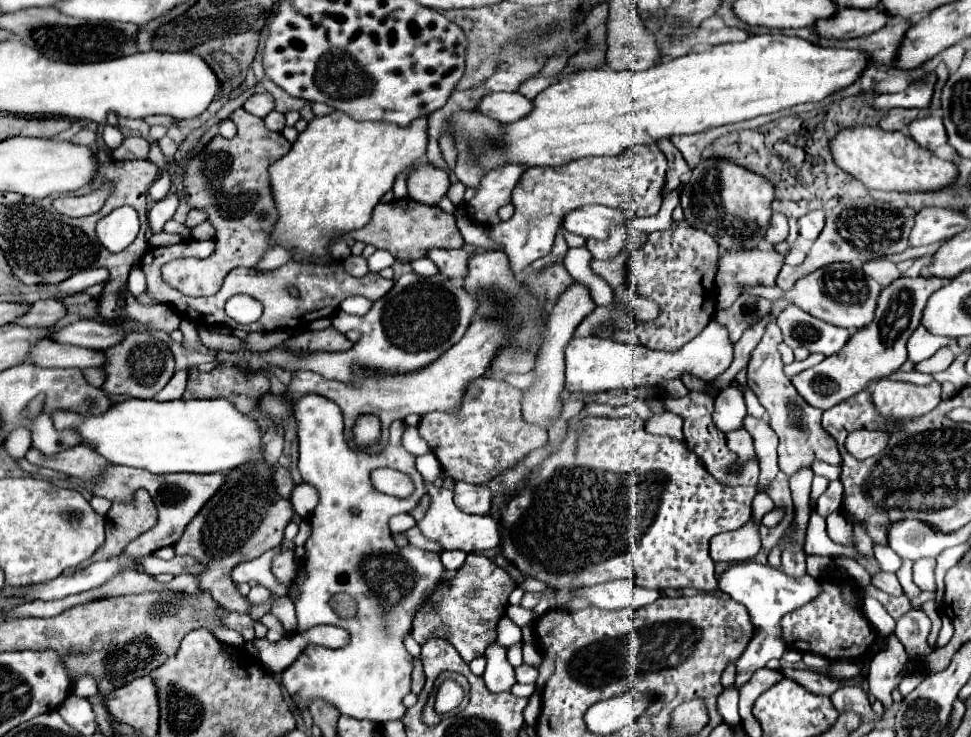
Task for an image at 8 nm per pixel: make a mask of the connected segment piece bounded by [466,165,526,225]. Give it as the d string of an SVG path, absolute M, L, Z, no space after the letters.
M506 165L488 171L480 181L476 197L468 201L466 209L468 215L474 221L484 221L486 225L498 225L498 209L510 203L510 193L524 171L526 171L524 165Z

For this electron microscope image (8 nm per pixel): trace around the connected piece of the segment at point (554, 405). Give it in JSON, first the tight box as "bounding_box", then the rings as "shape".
{"bounding_box":[522,283,596,431],"shape":[[[572,283],[556,301],[556,305],[550,311],[550,319],[548,319],[548,329],[544,335],[544,343],[538,351],[538,361],[534,371],[538,373],[538,379],[534,381],[534,385],[526,391],[524,399],[522,399],[522,417],[526,423],[538,425],[540,429],[548,431],[552,421],[560,417],[560,393],[564,391],[564,347],[566,343],[572,339],[576,327],[580,325],[580,321],[592,313],[596,309],[596,303],[592,301],[590,289],[582,283]]]}

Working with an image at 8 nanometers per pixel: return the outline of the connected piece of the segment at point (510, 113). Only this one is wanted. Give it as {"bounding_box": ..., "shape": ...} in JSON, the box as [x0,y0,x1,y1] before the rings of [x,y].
{"bounding_box":[476,93,532,123],"shape":[[[490,93],[480,99],[476,109],[496,121],[512,123],[532,111],[532,101],[518,93]]]}

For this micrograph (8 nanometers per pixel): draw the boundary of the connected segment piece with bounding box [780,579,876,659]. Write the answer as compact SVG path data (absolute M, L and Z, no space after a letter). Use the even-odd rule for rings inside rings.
M828 579L822 581L822 595L808 605L786 614L781 619L781 627L784 629L784 641L788 647L794 647L798 651L810 651L824 655L828 659L852 659L862 657L868 653L868 647L874 643L874 627L864 619L862 611L858 607L846 607L842 603L840 591L836 585ZM870 631L872 631L872 643L870 643Z

